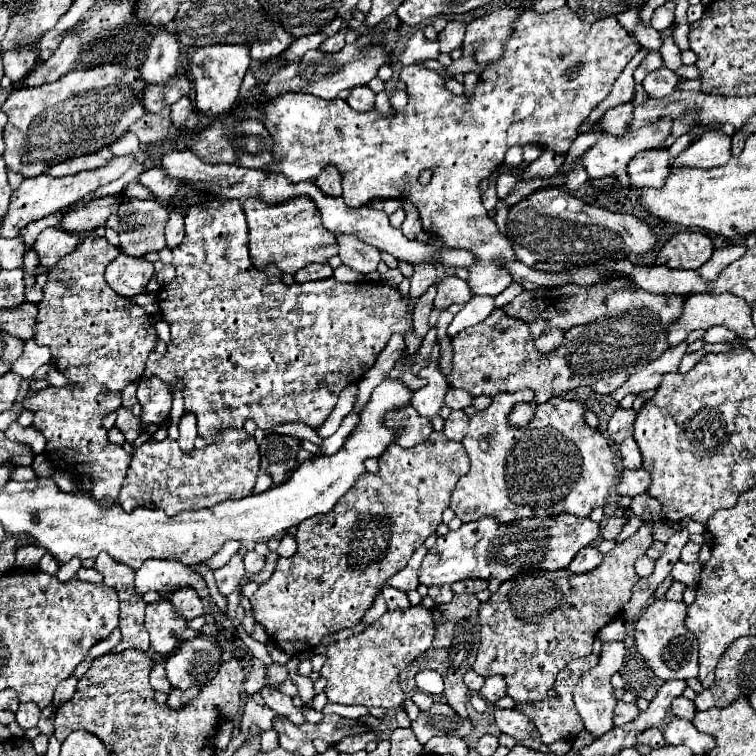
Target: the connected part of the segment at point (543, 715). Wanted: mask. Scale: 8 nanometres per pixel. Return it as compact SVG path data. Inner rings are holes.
M591 653L587 657L581 657L581 659L575 659L575 661L567 663L567 667L563 667L563 671L559 671L557 681L555 681L555 687L547 693L547 699L541 699L539 703L521 703L521 705L517 705L517 711L525 713L529 717L529 721L541 733L541 743L553 743L553 741L559 741L559 739L573 741L583 731L583 721L581 721L577 709L573 705L571 693L573 693L573 687L577 685L579 677L583 673L587 673L591 667L597 665L597 659L599 657L595 653Z

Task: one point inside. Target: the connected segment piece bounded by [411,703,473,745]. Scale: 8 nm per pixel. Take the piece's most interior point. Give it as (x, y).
(440, 720)

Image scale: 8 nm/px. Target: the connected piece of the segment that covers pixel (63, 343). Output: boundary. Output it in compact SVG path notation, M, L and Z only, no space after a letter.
M91 235L73 253L65 255L57 265L49 269L49 279L43 287L43 299L37 303L39 313L35 325L35 341L51 349L51 361L55 363L55 369L63 373L73 387L47 387L35 393L28 389L25 398L25 409L33 413L35 429L41 431L47 439L45 457L59 471L71 473L77 479L89 477L93 483L89 493L97 501L105 501L107 509L119 505L119 487L125 479L131 455L123 447L109 443L107 429L103 427L103 417L121 407L121 391L143 375L145 361L149 353L155 351L155 345L159 341L153 317L131 299L117 295L105 281L107 265L119 255L119 247L113 247L105 237Z

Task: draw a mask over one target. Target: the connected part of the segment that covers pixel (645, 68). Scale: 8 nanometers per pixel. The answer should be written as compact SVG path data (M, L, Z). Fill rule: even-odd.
M651 51L651 53L643 59L643 63L637 67L637 71L635 71L635 83L641 83L651 71L661 69L661 67L663 67L663 59L661 59L661 55L659 55L657 51Z

